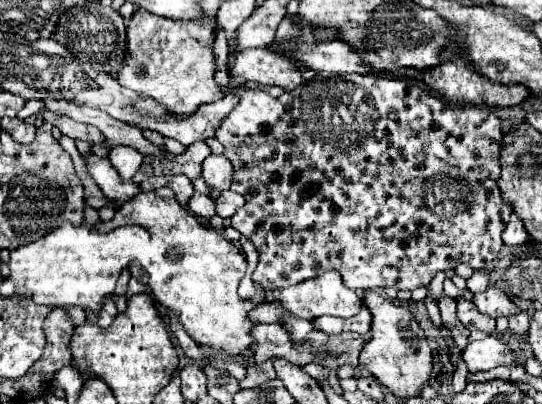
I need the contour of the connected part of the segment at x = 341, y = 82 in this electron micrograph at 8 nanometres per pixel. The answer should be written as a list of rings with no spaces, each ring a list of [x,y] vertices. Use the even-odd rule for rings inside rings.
[[[317,72],[311,82],[303,82],[295,88],[295,92],[285,92],[279,98],[273,98],[265,90],[237,88],[239,102],[225,116],[215,130],[215,138],[225,146],[225,156],[233,164],[233,184],[231,190],[245,196],[243,212],[237,212],[231,218],[231,226],[237,228],[243,236],[247,236],[259,252],[259,264],[253,272],[253,282],[263,288],[283,288],[299,284],[301,280],[321,276],[329,270],[337,270],[343,276],[347,288],[361,292],[369,288],[397,288],[397,290],[413,290],[417,286],[429,286],[433,276],[439,270],[451,270],[457,264],[473,264],[475,270],[485,268],[493,262],[503,246],[501,232],[509,222],[511,208],[501,200],[497,178],[499,170],[499,148],[501,148],[501,122],[489,110],[481,106],[451,106],[441,98],[421,90],[415,84],[407,84],[397,78],[383,76],[365,76],[365,74],[327,74]]]

